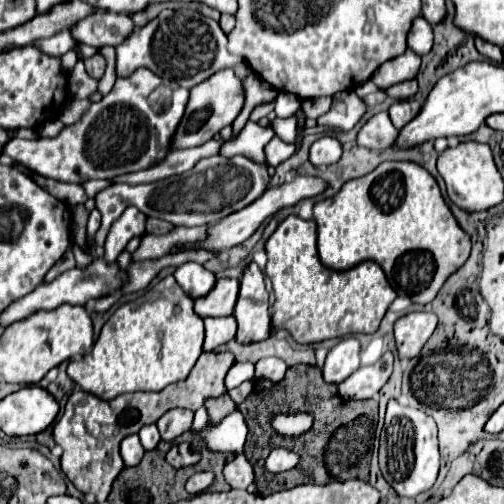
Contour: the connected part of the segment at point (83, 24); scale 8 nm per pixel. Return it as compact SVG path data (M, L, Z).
M96 12L86 16L86 20L78 20L70 34L78 44L88 44L94 48L102 46L120 46L132 32L134 22L126 14L112 14L112 12Z

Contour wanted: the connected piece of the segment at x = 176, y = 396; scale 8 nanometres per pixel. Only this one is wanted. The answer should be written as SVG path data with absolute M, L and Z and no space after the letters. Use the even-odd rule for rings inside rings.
M202 352L198 362L186 380L170 384L160 392L128 392L120 394L114 400L100 400L90 392L72 392L62 418L52 428L52 438L58 446L62 446L64 454L60 458L62 472L80 492L92 492L96 502L104 502L110 494L114 478L124 468L120 458L120 442L122 438L136 434L142 426L154 424L164 412L170 408L190 408L198 410L204 406L208 398L216 398L226 394L224 376L228 368L234 364L232 352Z

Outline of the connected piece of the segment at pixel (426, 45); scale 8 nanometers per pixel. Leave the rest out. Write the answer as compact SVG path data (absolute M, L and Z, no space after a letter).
M418 16L410 28L408 48L414 50L418 56L428 54L432 48L432 26L422 16Z

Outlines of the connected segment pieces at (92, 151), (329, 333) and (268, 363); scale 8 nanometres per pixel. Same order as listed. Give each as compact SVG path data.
M138 68L128 78L118 78L110 94L102 96L100 102L80 116L78 122L66 126L56 138L34 138L22 140L12 138L4 146L4 154L28 166L32 172L62 182L82 184L92 178L116 178L128 172L146 170L170 152L172 136L184 116L188 104L188 90L170 82L172 96L166 110L152 110L148 96L162 84L162 78L148 68Z
M288 216L278 224L274 234L266 240L266 254L268 254L268 264L266 264L266 276L272 280L274 288L274 316L272 316L272 326L284 328L290 332L290 336L300 342L300 344L312 344L328 338L342 338L346 334L374 334L396 298L394 288L388 284L382 268L376 262L362 262L350 270L336 272L326 268L316 250L316 222L314 220L302 220L298 216Z
M262 358L254 364L254 368L256 368L254 380L266 378L272 382L280 382L284 378L284 372L288 370L288 366L280 358Z

